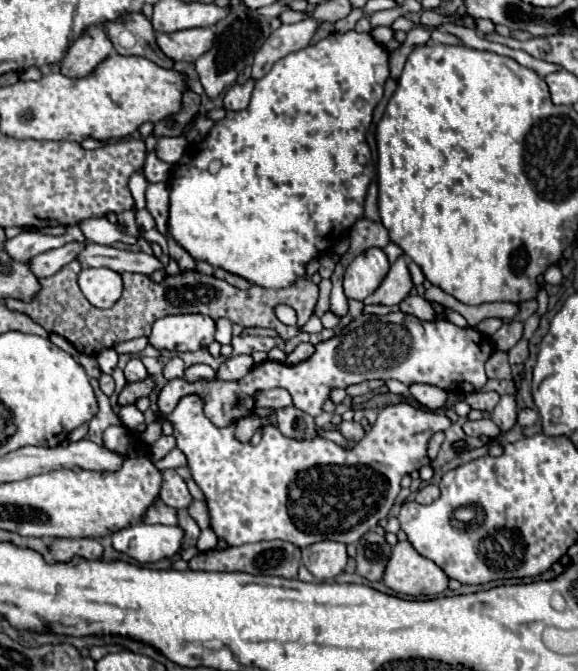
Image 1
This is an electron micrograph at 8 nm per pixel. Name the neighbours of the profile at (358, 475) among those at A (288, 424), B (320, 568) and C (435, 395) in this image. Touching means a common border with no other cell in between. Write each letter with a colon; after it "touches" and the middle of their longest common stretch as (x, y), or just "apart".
A: touches (290, 438)
B: touches (324, 540)
C: touches (432, 410)

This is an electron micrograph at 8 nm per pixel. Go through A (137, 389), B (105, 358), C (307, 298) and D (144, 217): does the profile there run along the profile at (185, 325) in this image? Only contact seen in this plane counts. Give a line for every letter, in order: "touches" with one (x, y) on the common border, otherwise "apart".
A: apart
B: apart
C: touches (178, 314)
D: apart

